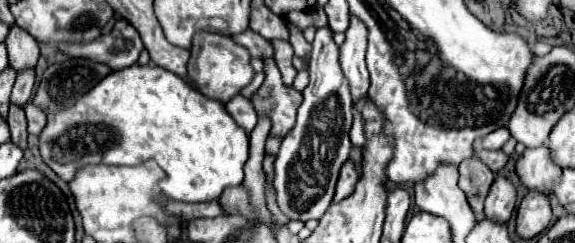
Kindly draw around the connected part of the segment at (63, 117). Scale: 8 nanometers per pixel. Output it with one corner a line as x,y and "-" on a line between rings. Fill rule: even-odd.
135,64
111,72
73,106
55,112
39,134
39,150
45,164
65,182
71,182
77,168
85,164
123,166
153,158
167,174
161,188
171,200
211,202
223,188
243,182
249,138
217,100
205,98
189,82
165,68
-
113,132
117,138
111,146
-
91,140
97,142
95,152
79,148
79,142
-
69,150
75,150
75,154
71,156

